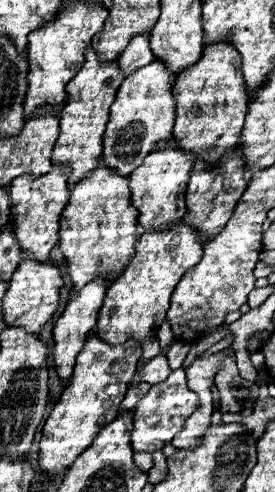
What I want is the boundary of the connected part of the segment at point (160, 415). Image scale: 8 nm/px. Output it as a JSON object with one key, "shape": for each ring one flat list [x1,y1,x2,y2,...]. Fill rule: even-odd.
{"shape":[[173,370,165,382,151,386,151,390,139,400,133,410,133,432,131,432,131,446,135,452,155,452,163,450,163,446,171,444,177,432,183,430,185,420,199,408,199,396,189,390,185,370]]}

